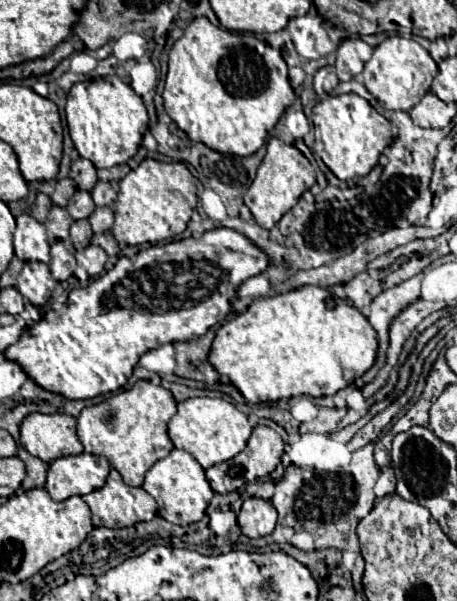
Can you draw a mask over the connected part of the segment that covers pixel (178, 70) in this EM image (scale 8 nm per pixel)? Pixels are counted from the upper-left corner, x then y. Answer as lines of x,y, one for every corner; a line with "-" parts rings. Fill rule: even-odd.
201,16
187,26
185,34
173,44
169,52
169,72
163,100
165,112
191,140
203,142
221,154
251,156
265,144
267,134
273,130
285,108
295,102
295,92
289,84
287,64
279,50
271,48
267,42
257,40
253,34
217,28

